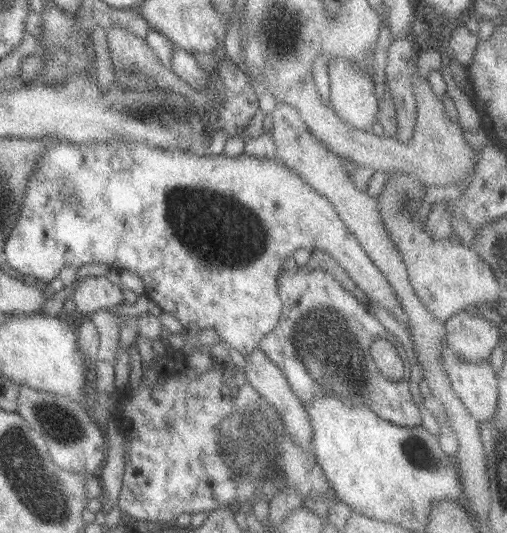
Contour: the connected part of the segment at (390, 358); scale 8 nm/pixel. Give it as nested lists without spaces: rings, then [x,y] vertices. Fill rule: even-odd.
[[[376,338],[369,345],[368,354],[376,369],[390,381],[399,381],[403,376],[403,362],[397,355],[393,341]]]

